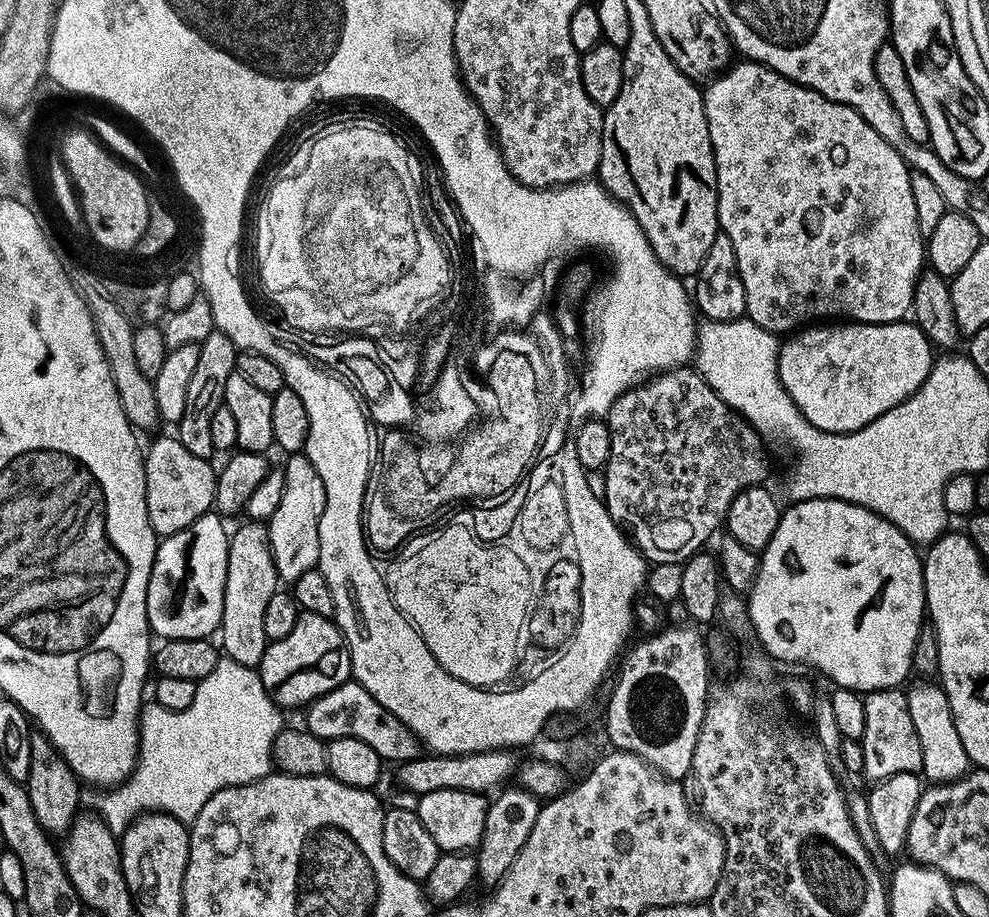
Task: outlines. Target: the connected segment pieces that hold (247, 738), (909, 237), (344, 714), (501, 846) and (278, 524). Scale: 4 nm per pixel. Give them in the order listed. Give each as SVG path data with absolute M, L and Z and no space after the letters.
M222 658L218 662L218 666L214 666L214 670L210 670L210 674L206 674L204 680L199 681L196 685L196 693L194 694L194 702L190 702L190 706L186 706L186 710L175 712L174 710L166 710L166 706L158 706L154 702L148 702L140 709L140 749L136 755L136 768L130 773L128 779L119 786L109 787L100 797L97 798L96 804L98 815L104 824L117 834L123 832L136 821L139 816L145 812L165 812L174 818L178 818L182 823L191 825L193 820L198 818L198 814L202 810L202 806L206 806L206 802L210 802L210 798L214 798L214 794L218 794L218 790L223 788L233 788L239 784L249 784L255 780L260 780L263 776L269 775L273 771L272 762L272 743L278 735L282 727L281 709L277 708L276 703L268 696L266 686L262 686L262 678L259 671L255 667L247 668L246 665L239 665L238 662Z
M708 84L703 89L703 93L706 122L710 130L710 142L712 143L712 153L714 154L714 162L716 163L716 189L718 190L720 230L726 234L726 238L730 238L730 242L734 242L734 254L738 258L738 274L742 278L742 286L746 290L747 319L752 320L755 324L762 326L773 334L781 334L780 332L788 331L788 333L791 333L807 322L819 321L816 320L819 316L843 318L845 321L858 324L895 324L903 321L911 313L914 286L926 264L926 238L918 230L918 214L914 210L914 193L910 190L912 172L907 162L898 154L898 150L894 150L894 146L890 146L890 142L886 142L886 138L882 138L882 134L878 134L878 130L874 130L870 126L870 122L866 122L866 118L859 116L853 108L834 101L828 104L828 101L831 100L830 98L826 98L821 92L803 88L800 84L797 84L795 88L713 88L713 86Z
M349 682L330 690L330 694L322 694L307 705L307 712L308 731L325 742L338 738L358 738L358 742L366 742L366 746L370 746L370 750L374 750L374 754L378 754L385 763L401 764L421 755L422 742L417 736L361 684Z
M521 786L505 787L499 794L493 795L484 809L484 825L480 835L480 843L475 849L476 874L479 883L495 886L510 870L514 858L518 858L518 850L526 846L526 838L530 838L530 830L534 830L534 822L538 822L542 804L535 794Z
M292 454L283 461L285 490L282 500L272 517L266 521L269 532L270 550L279 579L292 585L306 570L317 567L320 562L320 519L326 506L326 486L318 478L314 462L307 454Z

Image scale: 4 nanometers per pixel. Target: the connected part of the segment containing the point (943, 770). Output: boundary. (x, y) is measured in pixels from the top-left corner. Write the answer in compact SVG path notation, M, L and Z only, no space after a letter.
M926 680L916 683L918 684L907 689L907 705L914 730L917 731L918 740L922 745L921 773L929 783L948 783L957 780L969 771L972 763L966 754L962 738L958 735L957 724L953 722L948 696L939 683Z

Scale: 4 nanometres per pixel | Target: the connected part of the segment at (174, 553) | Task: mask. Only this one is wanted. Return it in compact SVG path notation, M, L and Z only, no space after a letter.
M215 511L207 512L186 530L165 536L159 541L156 557L152 563L152 573L146 594L148 627L164 640L174 638L208 638L221 627L223 618L223 590L227 580L227 552L230 532L224 529L225 521Z

